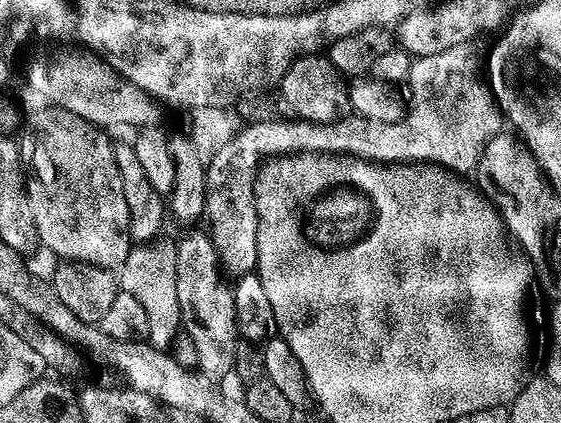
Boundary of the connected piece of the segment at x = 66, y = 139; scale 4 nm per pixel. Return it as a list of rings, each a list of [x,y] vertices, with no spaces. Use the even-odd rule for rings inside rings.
[[[52,105],[45,109],[34,118],[35,128],[42,131],[34,142],[34,151],[28,154],[26,180],[39,243],[47,246],[58,260],[103,266],[106,270],[121,267],[131,252],[132,239],[128,203],[124,200],[124,188],[120,184],[120,168],[116,168],[114,159],[115,143],[110,142],[106,135],[109,133],[103,127],[92,125],[76,116],[76,112]]]

